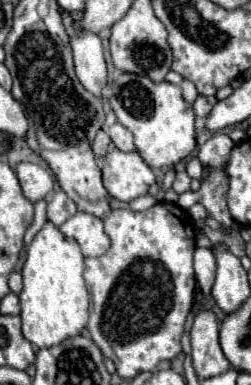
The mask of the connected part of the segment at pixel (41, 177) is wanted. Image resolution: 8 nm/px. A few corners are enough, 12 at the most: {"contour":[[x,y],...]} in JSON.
{"contour":[[20,162],[16,176],[32,202],[46,198],[54,178],[44,166]]}

